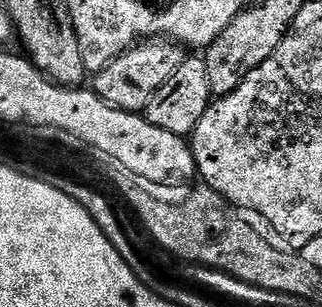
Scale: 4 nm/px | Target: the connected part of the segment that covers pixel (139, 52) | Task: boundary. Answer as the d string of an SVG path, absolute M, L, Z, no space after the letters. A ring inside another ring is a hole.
M152 38L143 40L130 50L125 50L108 68L97 71L93 75L92 89L105 102L118 110L126 110L130 114L145 111L146 105L160 92L161 86L171 78L172 72L184 64L188 54L179 43L166 38Z

